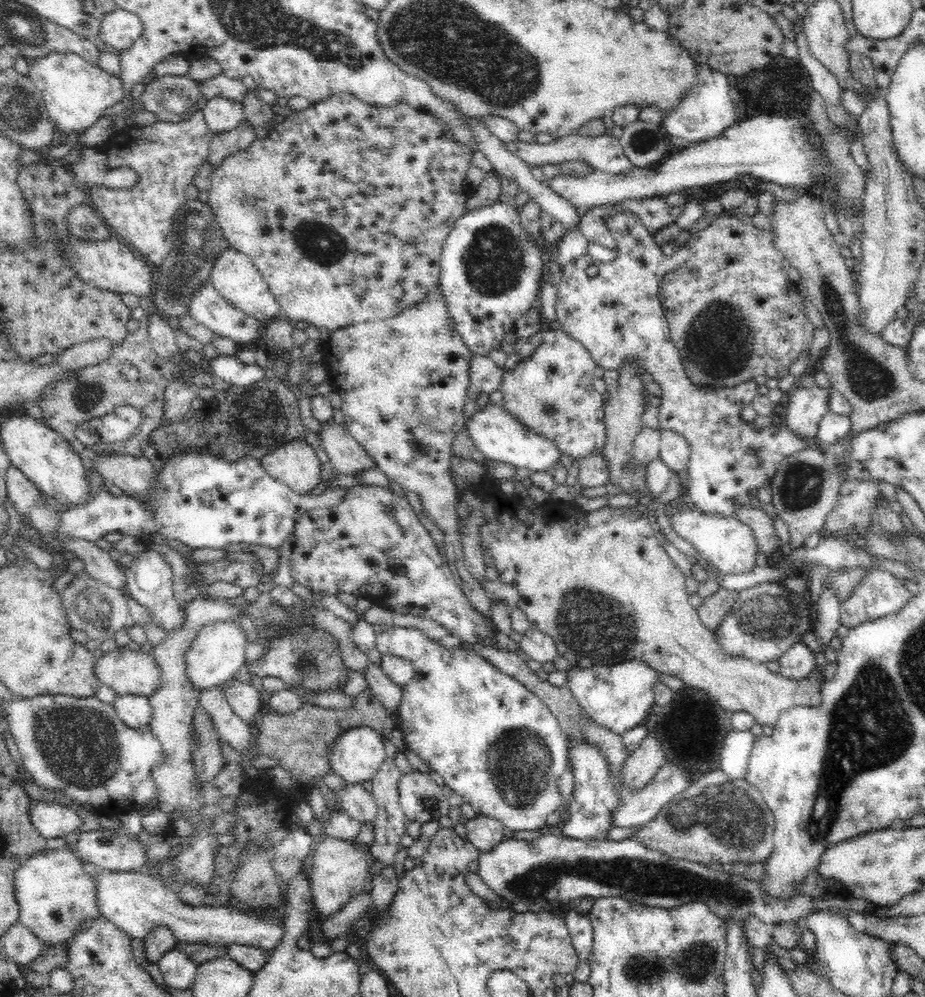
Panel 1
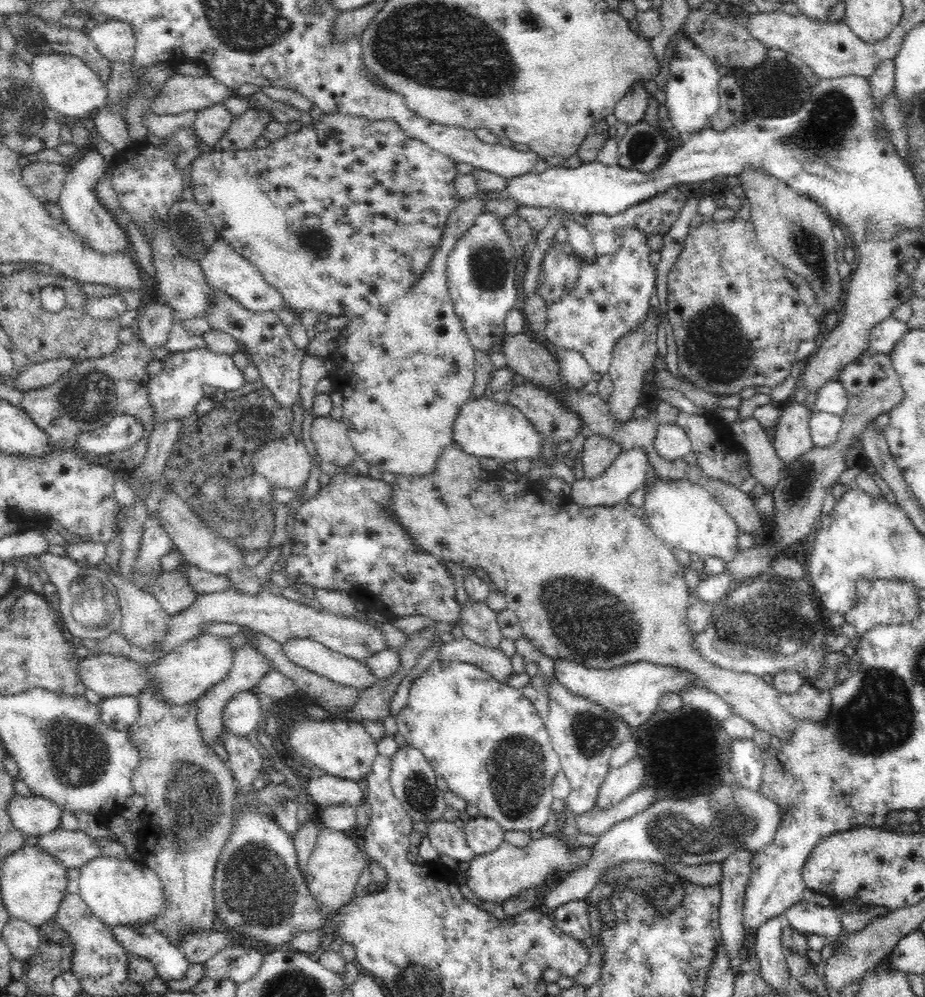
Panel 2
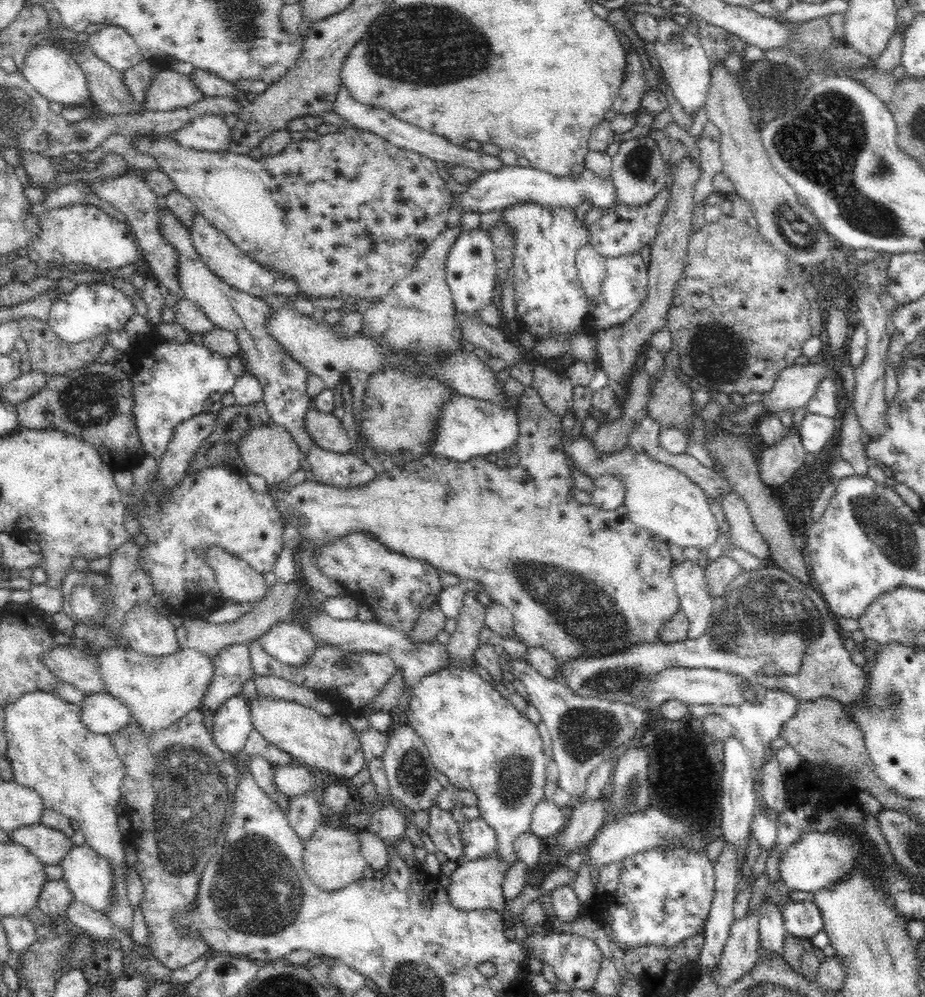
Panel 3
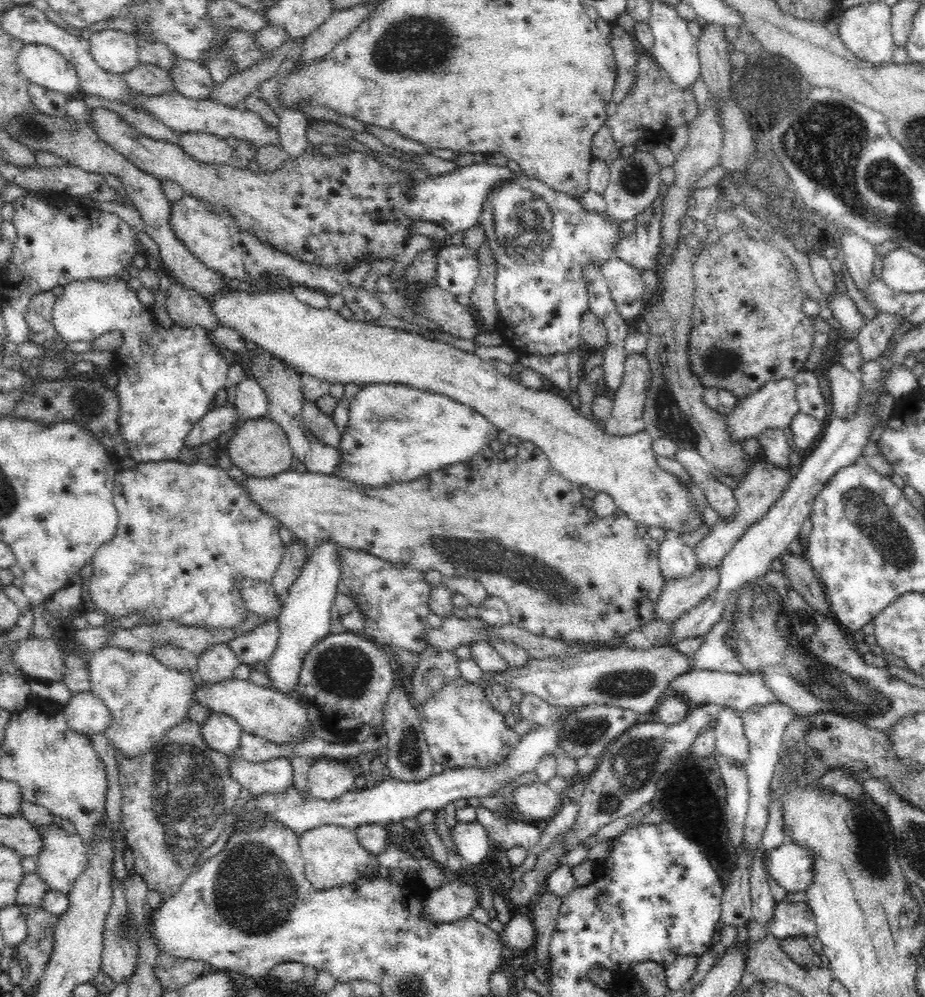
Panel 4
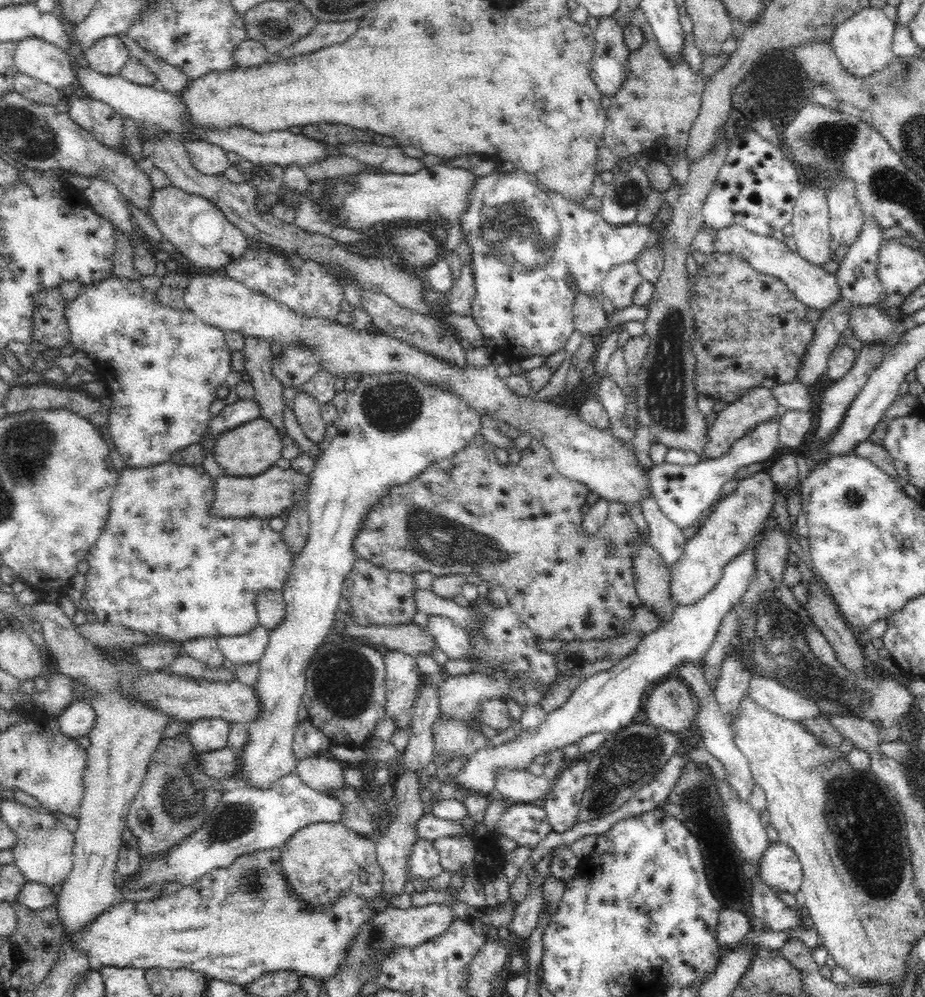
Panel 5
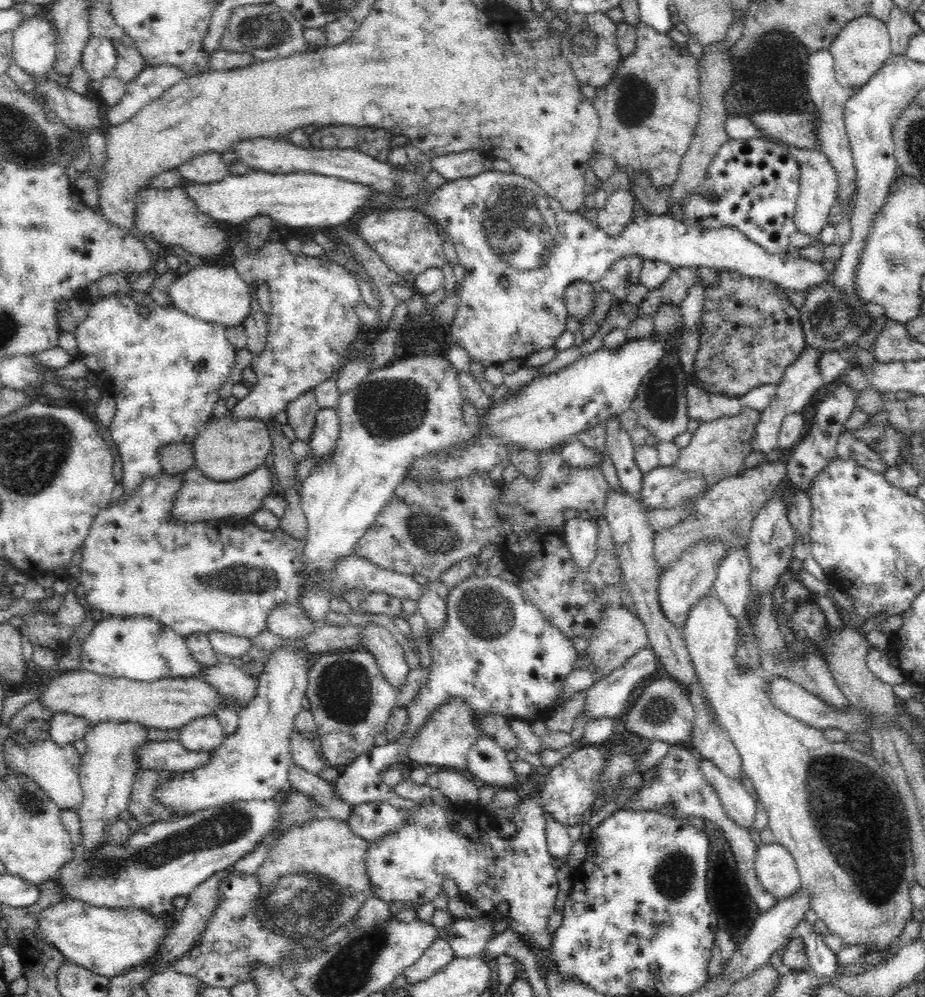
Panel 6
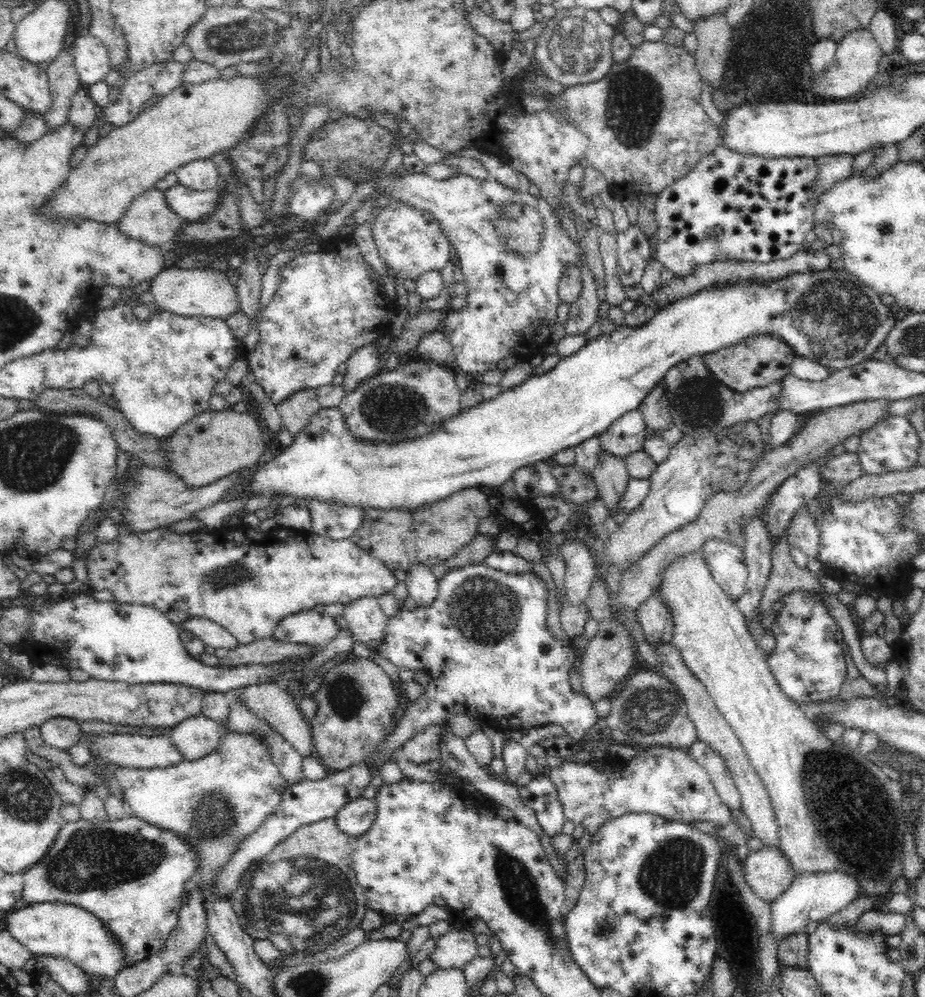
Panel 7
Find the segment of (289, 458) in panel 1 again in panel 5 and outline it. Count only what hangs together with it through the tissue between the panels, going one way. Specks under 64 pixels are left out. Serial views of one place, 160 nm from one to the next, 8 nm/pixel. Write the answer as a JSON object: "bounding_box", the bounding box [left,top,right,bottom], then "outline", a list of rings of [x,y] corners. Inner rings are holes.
{"bounding_box":[211,417,283,476],"outline":[[[260,417],[245,422],[236,428],[227,430],[214,437],[211,443],[211,453],[214,460],[225,470],[226,476],[258,476],[272,465],[281,464],[283,441],[278,429],[268,420]]]}

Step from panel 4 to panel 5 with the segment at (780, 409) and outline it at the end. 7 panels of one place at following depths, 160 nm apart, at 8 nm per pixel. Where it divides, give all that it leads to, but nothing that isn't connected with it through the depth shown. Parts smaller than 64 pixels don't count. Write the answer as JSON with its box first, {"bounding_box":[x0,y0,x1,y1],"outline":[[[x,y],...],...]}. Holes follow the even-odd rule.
{"bounding_box":[701,386,787,461],"outline":[[[765,386],[754,387],[744,392],[743,395],[739,400],[727,403],[724,409],[717,413],[713,424],[708,427],[707,443],[701,452],[702,461],[718,458],[726,454],[737,440],[744,438],[762,421],[767,421],[774,417],[778,420],[787,411],[774,399],[771,389]]]}

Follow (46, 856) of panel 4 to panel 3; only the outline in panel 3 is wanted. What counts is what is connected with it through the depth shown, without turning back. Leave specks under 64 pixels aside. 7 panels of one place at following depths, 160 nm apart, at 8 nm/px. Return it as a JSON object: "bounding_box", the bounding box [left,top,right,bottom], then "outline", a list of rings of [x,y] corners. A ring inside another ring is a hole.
{"bounding_box":[60,845,116,911],"outline":[[[88,845],[73,846],[60,862],[60,868],[75,900],[92,910],[107,911],[116,888],[113,867],[104,856],[100,856]]]}

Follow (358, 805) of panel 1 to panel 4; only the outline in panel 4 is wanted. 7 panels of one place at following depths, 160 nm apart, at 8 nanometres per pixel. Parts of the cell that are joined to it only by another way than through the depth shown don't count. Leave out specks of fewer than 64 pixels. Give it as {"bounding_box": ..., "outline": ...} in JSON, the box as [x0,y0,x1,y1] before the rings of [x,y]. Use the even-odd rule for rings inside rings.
{"bounding_box":[229,755,293,795],"outline":[[[240,755],[229,756],[230,776],[253,795],[281,793],[293,784],[293,768],[290,757],[254,763]]]}

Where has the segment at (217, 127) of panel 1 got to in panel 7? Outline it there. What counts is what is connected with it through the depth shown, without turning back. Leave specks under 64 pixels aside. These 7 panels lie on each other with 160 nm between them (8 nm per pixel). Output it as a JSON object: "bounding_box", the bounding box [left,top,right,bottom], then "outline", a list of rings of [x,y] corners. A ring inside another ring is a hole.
{"bounding_box":[175,159,219,192],"outline":[[[211,159],[194,160],[175,171],[178,185],[192,191],[205,192],[218,188],[219,169]]]}

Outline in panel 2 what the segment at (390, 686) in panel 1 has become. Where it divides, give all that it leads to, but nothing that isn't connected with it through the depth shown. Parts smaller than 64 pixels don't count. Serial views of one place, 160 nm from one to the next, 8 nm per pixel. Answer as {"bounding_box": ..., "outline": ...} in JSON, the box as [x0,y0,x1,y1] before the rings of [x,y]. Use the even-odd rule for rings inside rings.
{"bounding_box":[281,638,380,691],"outline":[[[290,638],[281,646],[290,662],[338,685],[353,686],[361,691],[380,682],[364,662],[332,651],[320,642],[308,638]]]}

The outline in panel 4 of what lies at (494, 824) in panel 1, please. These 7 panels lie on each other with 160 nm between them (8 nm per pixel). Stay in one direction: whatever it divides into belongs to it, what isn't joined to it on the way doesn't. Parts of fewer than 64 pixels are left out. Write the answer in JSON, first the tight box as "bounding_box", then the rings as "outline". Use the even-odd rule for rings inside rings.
{"bounding_box":[451,820,493,866],"outline":[[[477,820],[457,822],[452,827],[451,839],[457,845],[457,852],[462,856],[464,866],[484,863],[493,851],[486,829]]]}

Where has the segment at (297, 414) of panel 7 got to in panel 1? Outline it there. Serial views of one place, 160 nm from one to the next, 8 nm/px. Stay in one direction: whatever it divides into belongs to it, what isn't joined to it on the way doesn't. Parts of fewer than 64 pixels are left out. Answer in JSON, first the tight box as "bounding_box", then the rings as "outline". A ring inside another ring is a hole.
{"bounding_box":[318,422,379,476],"outline":[[[330,422],[321,423],[318,433],[320,448],[327,454],[328,464],[333,464],[334,470],[338,470],[340,474],[356,476],[372,467],[379,470],[366,449],[349,435],[343,425]]]}

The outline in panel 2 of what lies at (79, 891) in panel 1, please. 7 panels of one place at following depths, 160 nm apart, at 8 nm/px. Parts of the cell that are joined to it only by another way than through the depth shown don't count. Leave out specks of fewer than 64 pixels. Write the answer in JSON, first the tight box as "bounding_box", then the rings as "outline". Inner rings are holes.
{"bounding_box":[1,845,68,927],"outline":[[[26,845],[6,856],[1,871],[1,903],[11,917],[19,918],[34,925],[44,927],[52,923],[57,915],[58,907],[68,892],[68,868],[57,859],[50,856],[44,848],[38,845]]]}

